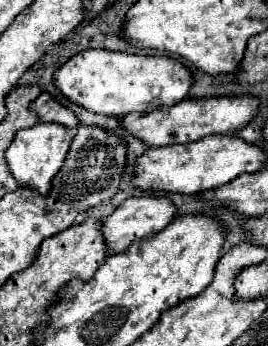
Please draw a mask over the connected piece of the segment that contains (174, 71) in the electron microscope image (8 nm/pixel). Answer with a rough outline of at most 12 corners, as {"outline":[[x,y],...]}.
{"outline":[[86,49],[58,89],[102,115],[170,107],[192,73],[164,55]]}

